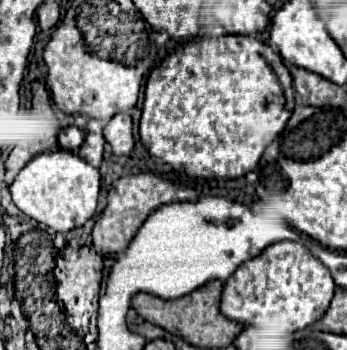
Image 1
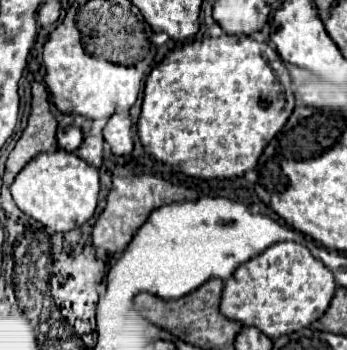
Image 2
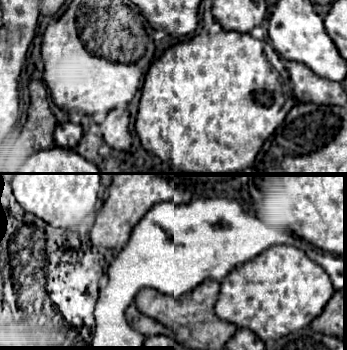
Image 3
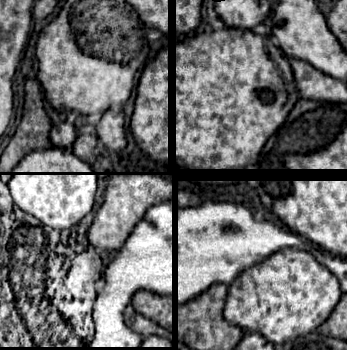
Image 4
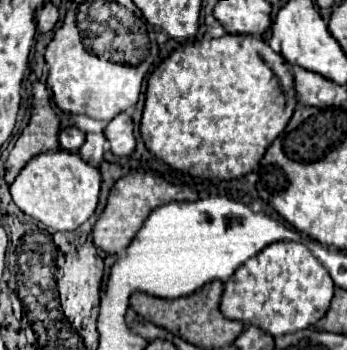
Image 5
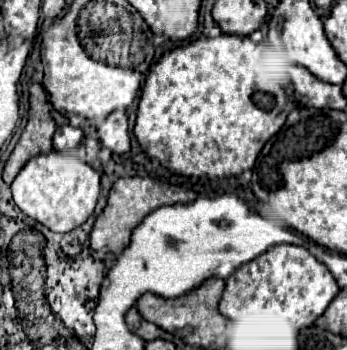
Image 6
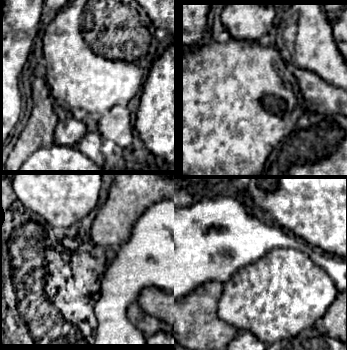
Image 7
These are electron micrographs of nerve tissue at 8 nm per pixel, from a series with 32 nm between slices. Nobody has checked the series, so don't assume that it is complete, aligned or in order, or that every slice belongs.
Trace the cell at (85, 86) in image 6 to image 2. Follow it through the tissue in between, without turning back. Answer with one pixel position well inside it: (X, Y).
(86, 86)

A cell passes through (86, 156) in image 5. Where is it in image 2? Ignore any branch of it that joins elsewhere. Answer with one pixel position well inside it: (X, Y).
(91, 152)

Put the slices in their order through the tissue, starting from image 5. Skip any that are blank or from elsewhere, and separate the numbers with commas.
5, 1, 2, 4, 3, 6, 7

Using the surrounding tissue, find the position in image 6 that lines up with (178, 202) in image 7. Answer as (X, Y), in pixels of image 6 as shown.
(180, 199)

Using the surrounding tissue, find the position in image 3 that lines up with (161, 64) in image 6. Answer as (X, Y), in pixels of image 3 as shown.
(161, 60)

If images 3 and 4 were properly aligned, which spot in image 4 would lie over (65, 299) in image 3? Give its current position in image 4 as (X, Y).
(63, 301)

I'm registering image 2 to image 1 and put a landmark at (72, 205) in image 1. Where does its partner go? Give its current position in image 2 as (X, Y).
(72, 205)

